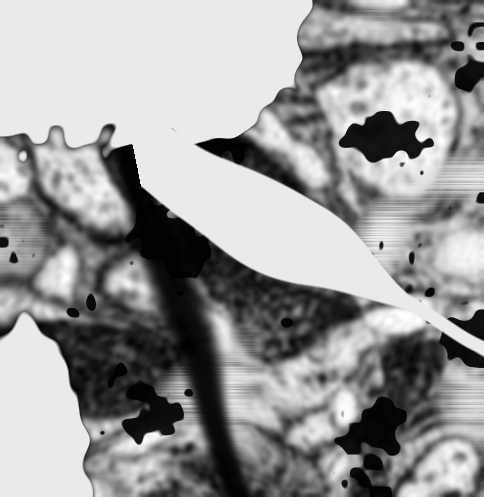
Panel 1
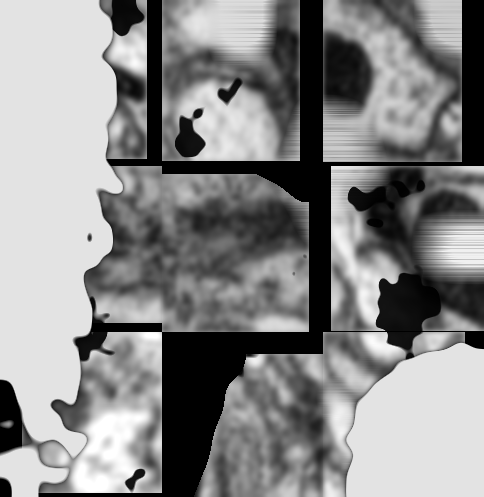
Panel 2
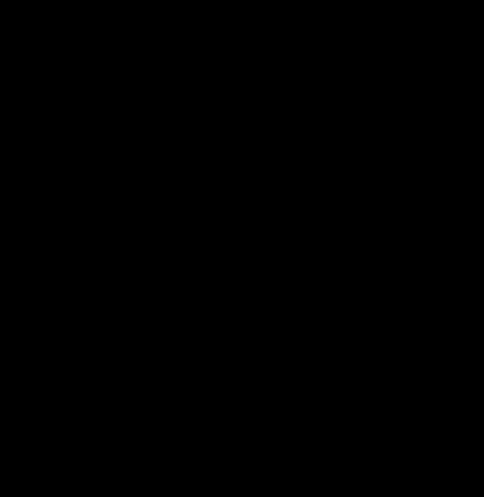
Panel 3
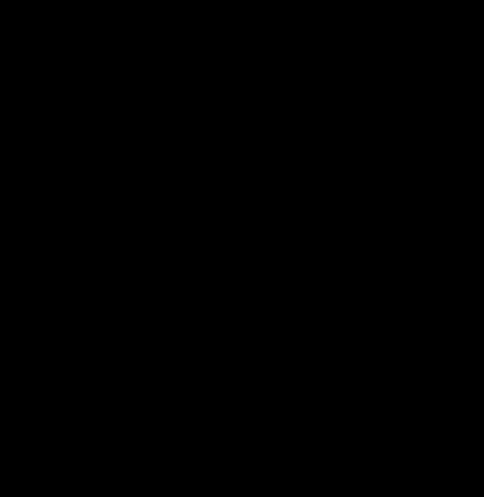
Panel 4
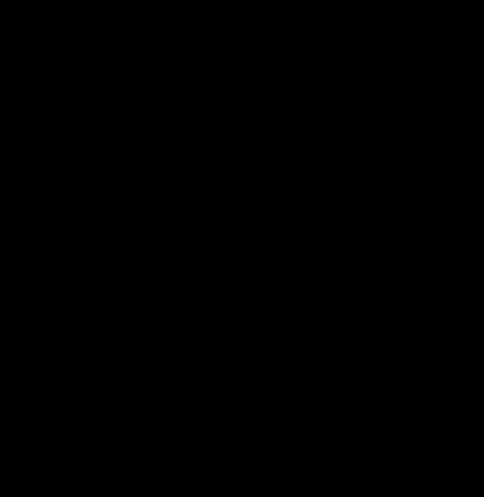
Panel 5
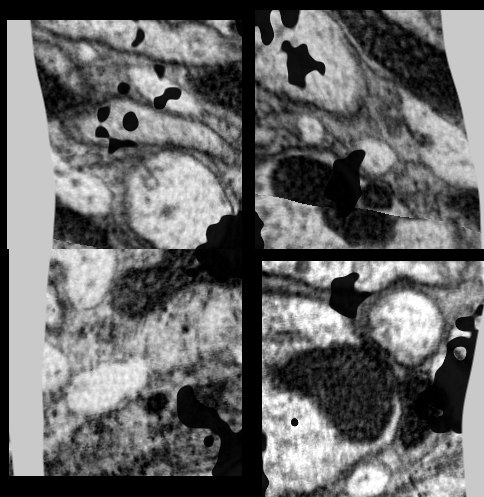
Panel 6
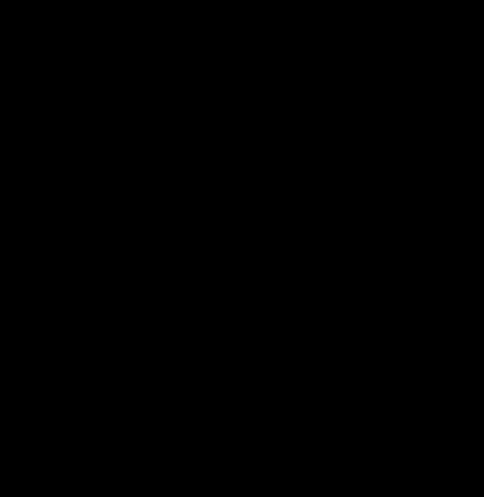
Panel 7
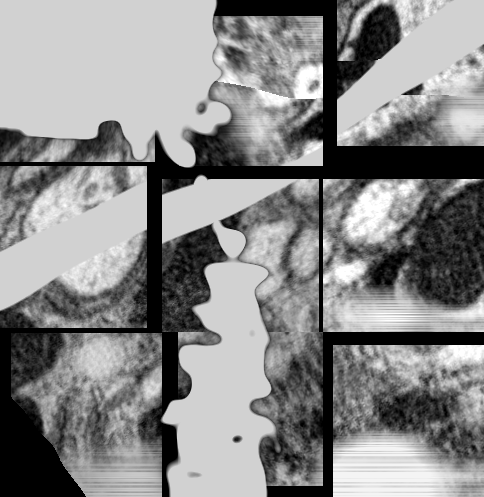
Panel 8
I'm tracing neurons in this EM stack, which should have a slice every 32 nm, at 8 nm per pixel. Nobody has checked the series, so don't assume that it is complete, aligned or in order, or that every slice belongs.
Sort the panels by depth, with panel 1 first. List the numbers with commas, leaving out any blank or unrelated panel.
1, 8, 2, 6

